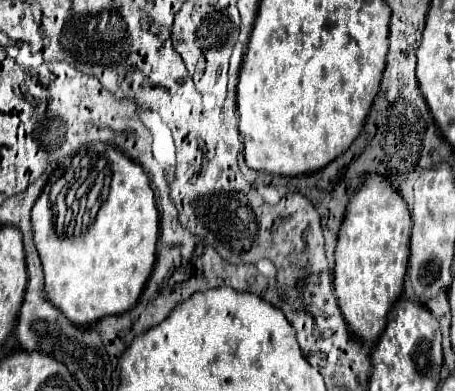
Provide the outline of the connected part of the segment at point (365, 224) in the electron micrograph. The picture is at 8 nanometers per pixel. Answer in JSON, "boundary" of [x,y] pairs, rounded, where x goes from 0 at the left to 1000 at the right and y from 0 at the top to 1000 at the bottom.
{"boundary":[[[802,445],[793,481],[767,506],[736,634],[736,752],[771,849],[793,870],[829,875],[851,829],[859,777],[886,752],[886,706],[899,665],[903,547],[855,460]]]}

